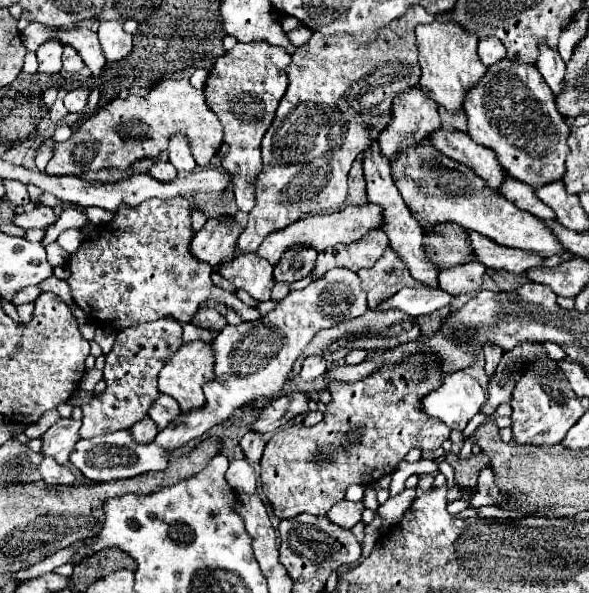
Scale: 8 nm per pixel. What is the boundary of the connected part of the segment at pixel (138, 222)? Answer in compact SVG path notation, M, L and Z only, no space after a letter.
M186 197L174 199L148 199L136 207L122 203L112 219L98 227L98 235L94 239L86 239L80 249L70 255L68 267L72 275L68 277L68 285L72 291L72 299L84 309L88 321L94 327L108 327L116 333L128 329L132 325L156 321L162 313L170 313L178 317L178 321L188 323L202 301L224 301L228 307L234 307L246 321L258 319L260 313L254 307L244 305L234 293L218 289L212 281L212 267L204 261L198 261L190 253L190 241L196 235L192 229L192 211L190 201Z

